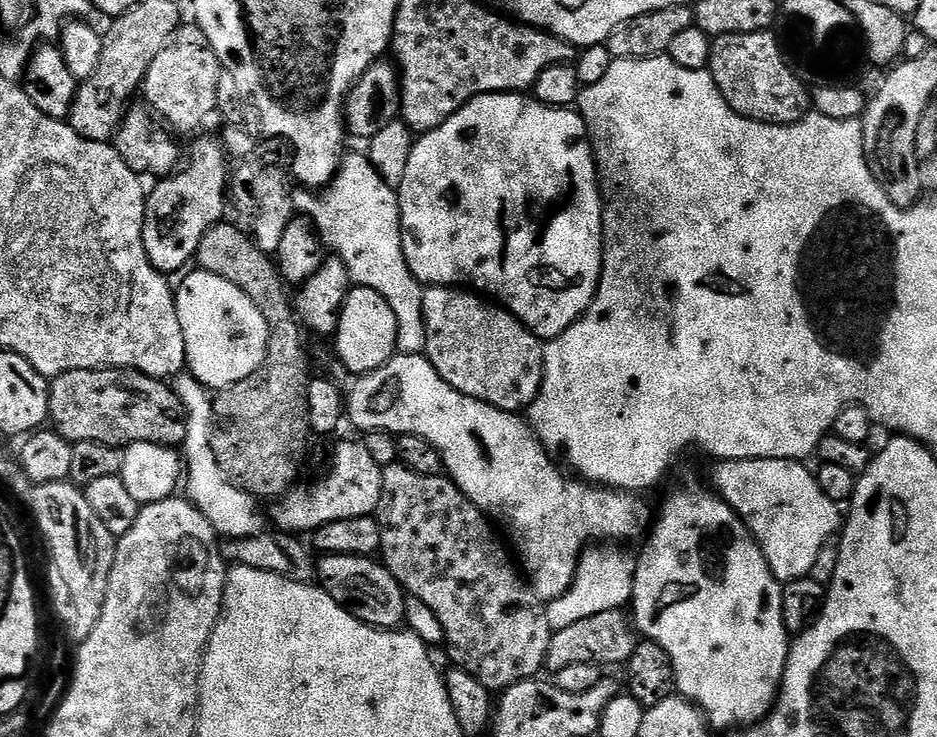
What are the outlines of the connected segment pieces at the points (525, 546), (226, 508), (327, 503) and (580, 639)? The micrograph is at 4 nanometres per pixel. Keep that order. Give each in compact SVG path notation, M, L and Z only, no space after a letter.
M397 354L393 356L388 363L381 366L377 372L370 372L366 376L359 377L358 383L360 383L361 429L379 430L381 432L390 432L393 434L408 433L428 440L429 443L440 452L440 457L444 459L444 472L448 479L452 480L453 483L460 488L462 494L466 494L466 498L470 498L474 506L480 508L485 516L496 522L501 520L501 522L508 527L509 534L516 539L516 544L520 547L520 556L518 552L519 563L522 565L523 571L530 577L532 588L536 591L536 596L541 602L551 602L568 593L568 587L572 585L572 580L576 577L576 566L580 562L580 557L585 549L593 542L620 542L616 540L632 540L635 536L640 535L643 537L645 533L649 531L650 525L653 523L654 508L652 512L651 506L644 501L645 497L643 495L597 486L579 478L573 479L574 482L571 484L571 482L560 473L559 466L552 461L555 459L550 455L548 449L540 443L540 437L536 435L535 431L530 430L529 425L525 423L517 413L503 412L494 406L490 406L486 402L464 396L458 390L454 390L454 386L450 386L442 377L440 377L438 370L434 370L434 366L428 361L428 357L423 354Z
M181 372L173 377L170 387L188 412L187 436L182 445L188 464L188 476L186 472L184 478L187 499L206 514L216 532L225 539L249 539L261 535L266 518L265 515L264 518L262 516L257 497L241 488L235 488L229 482L232 472L228 472L224 464L219 464L220 456L216 456L216 432L220 432L220 424L210 423L210 404L207 399L202 400L203 387L189 372Z
M359 439L344 440L336 448L332 456L332 465L328 468L324 480L316 480L313 484L297 483L275 501L270 520L284 532L305 532L311 534L317 528L330 522L346 522L350 518L363 516L375 517L380 507L382 490L384 489L385 469L381 468L370 450Z
M619 608L602 610L602 614L590 614L590 618L582 618L582 622L573 622L571 626L557 628L548 643L546 668L555 674L558 670L566 670L566 666L575 666L578 662L627 665L636 653L638 633L627 611Z

